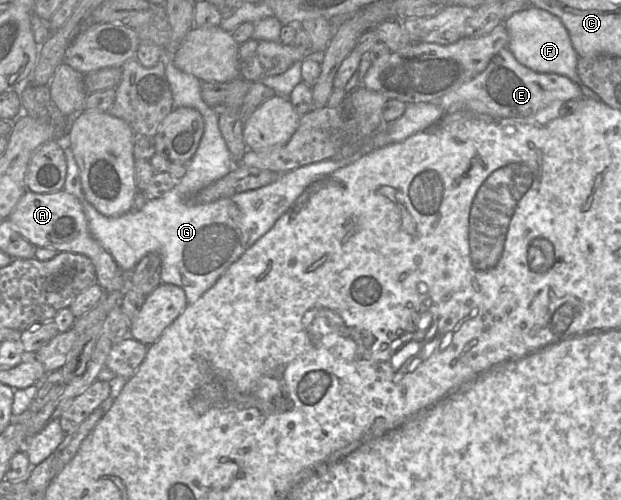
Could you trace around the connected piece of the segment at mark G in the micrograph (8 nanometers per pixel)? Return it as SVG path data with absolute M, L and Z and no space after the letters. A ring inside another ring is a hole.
M173 61L167 62L166 77L172 92L174 108L194 108L200 112L204 120L204 132L199 146L187 162L186 173L178 180L176 186L163 196L147 201L137 212L128 211L115 217L105 216L87 201L82 190L78 165L70 146L66 146L63 148L67 163L63 190L81 202L90 235L112 255L122 271L131 272L146 254L156 252L162 261L161 283L180 286L185 292L188 304L195 302L212 287L233 263L268 233L315 180L354 163L375 149L407 139L428 128L445 114L438 102L407 104L401 117L383 124L372 137L357 146L347 157L306 164L281 174L276 181L266 186L213 202L194 204L189 200L191 196L226 176L236 163L220 132L219 112L205 104L201 97L202 81L192 74L179 70Z

